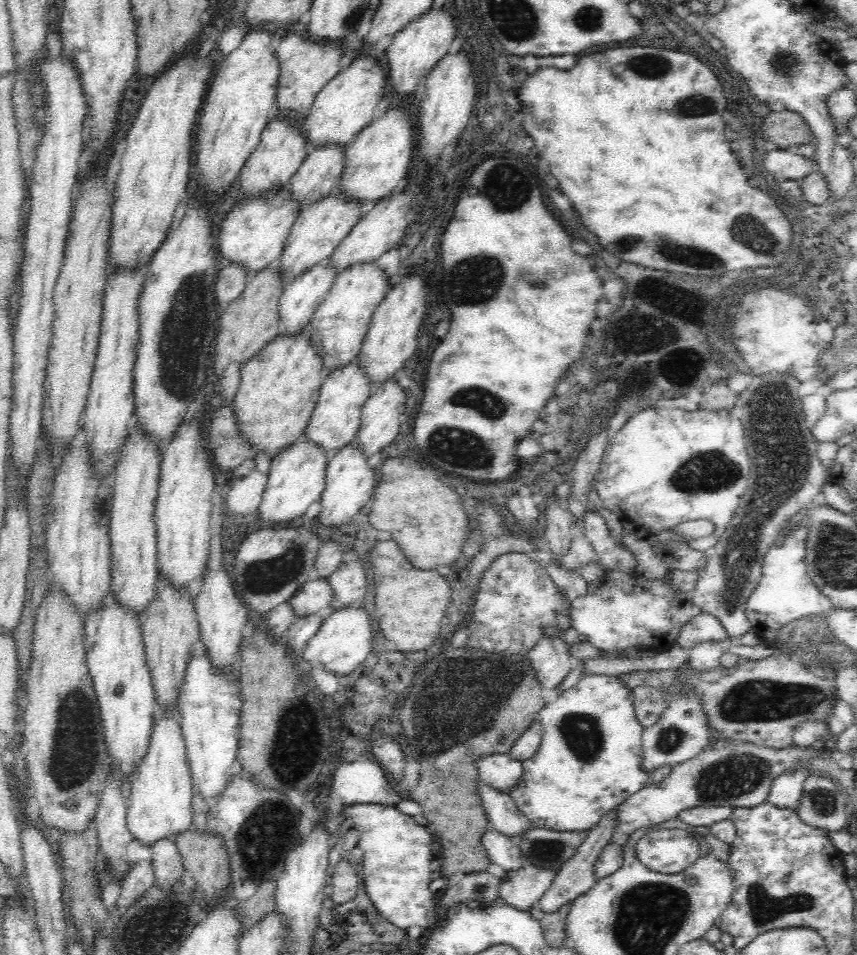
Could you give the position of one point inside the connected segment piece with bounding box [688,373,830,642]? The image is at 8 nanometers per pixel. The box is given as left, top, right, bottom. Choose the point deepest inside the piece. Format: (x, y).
(785, 475)

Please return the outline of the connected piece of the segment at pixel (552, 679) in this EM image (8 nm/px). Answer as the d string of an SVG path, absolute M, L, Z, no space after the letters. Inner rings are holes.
M545 637L536 642L527 659L541 688L554 690L572 668L569 646L562 639Z

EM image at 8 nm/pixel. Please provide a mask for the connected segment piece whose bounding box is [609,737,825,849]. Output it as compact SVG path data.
M717 737L712 744L702 754L698 754L696 758L692 760L682 762L671 768L671 772L666 780L653 783L646 787L644 790L639 790L636 794L632 794L626 798L621 805L618 805L615 812L616 820L612 829L612 834L609 840L609 844L615 844L620 848L626 846L626 842L629 840L629 836L638 828L646 828L654 826L654 824L660 824L661 822L668 822L672 818L678 818L680 812L684 810L690 810L690 808L696 808L699 806L735 806L735 807L754 807L760 806L762 803L768 803L768 794L770 794L770 788L776 778L786 771L791 772L791 762L798 758L808 757L817 758L820 755L824 755L824 752L818 752L812 750L811 747L804 748L794 746L786 747L784 749L776 750L770 747L754 746L748 742L736 742L726 740Z

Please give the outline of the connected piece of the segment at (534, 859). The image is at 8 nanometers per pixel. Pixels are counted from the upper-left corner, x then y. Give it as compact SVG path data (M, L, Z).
M532 825L517 836L517 841L524 862L558 873L586 838L588 830L558 832Z

